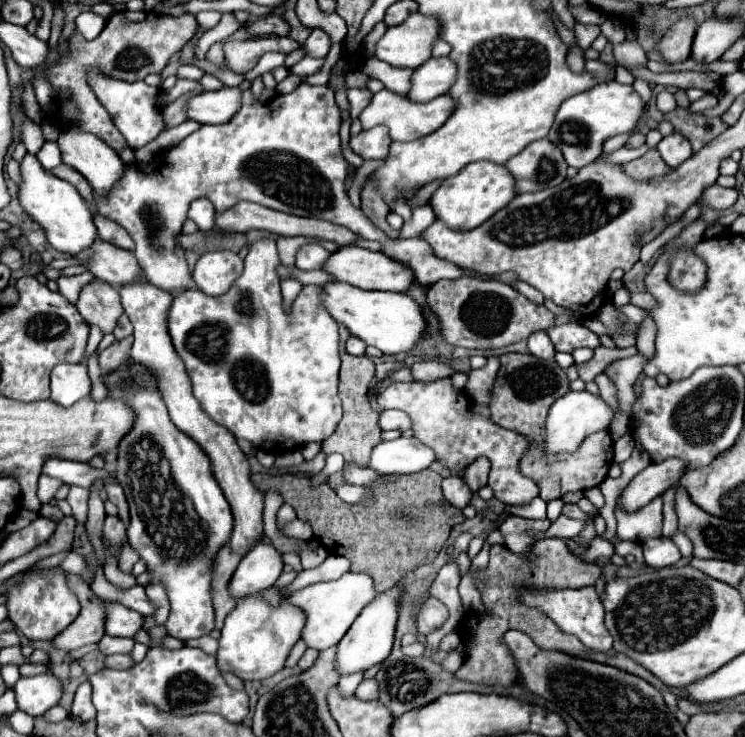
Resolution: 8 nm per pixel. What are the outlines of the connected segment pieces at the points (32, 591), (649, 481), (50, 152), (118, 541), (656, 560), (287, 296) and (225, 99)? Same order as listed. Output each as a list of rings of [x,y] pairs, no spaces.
[[[62,569],[50,571],[30,571],[24,581],[12,587],[8,593],[8,617],[16,625],[16,629],[26,635],[30,641],[52,641],[58,633],[62,633],[80,613],[80,603],[76,595],[66,585],[66,577]]]
[[[674,457],[660,463],[650,463],[622,491],[618,505],[622,505],[626,511],[636,511],[642,505],[648,505],[654,497],[668,491],[670,487],[678,485],[684,473],[686,473],[686,465],[682,465],[682,461]]]
[[[46,141],[44,147],[40,149],[40,153],[38,153],[36,157],[38,157],[38,161],[42,163],[42,167],[48,169],[48,171],[62,163],[62,161],[60,161],[60,149],[58,149],[58,145],[56,145],[54,141]]]
[[[106,517],[104,521],[104,541],[116,547],[122,547],[126,543],[126,525],[120,521],[120,517]]]
[[[654,537],[654,539],[646,539],[642,541],[642,549],[644,549],[644,561],[650,567],[670,567],[676,565],[682,555],[678,551],[678,547],[674,545],[674,541],[664,539],[664,537]]]
[[[294,279],[282,281],[282,297],[284,297],[282,303],[284,303],[284,311],[286,311],[286,313],[290,313],[290,307],[292,307],[294,299],[298,297],[300,289],[302,289],[302,285],[300,285],[298,281],[294,281]]]
[[[222,87],[214,93],[200,93],[188,103],[188,119],[198,123],[218,125],[230,121],[234,111],[238,113],[242,105],[242,89],[240,87]]]

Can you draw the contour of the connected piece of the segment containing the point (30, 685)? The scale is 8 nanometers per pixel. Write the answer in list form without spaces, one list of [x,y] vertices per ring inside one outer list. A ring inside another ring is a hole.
[[[52,673],[36,677],[20,677],[14,685],[18,709],[36,717],[44,715],[50,707],[58,705],[62,697],[62,683]]]

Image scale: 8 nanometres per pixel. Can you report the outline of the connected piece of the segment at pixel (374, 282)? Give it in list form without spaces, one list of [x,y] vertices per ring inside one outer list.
[[[348,245],[348,247],[342,247],[336,253],[332,253],[326,259],[326,265],[322,265],[322,271],[330,273],[336,281],[354,285],[364,291],[406,291],[414,283],[414,273],[410,269],[406,269],[404,265],[388,259],[380,251],[362,249],[356,245]]]

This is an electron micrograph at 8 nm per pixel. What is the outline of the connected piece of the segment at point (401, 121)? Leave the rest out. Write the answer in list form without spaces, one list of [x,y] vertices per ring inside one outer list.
[[[382,89],[372,97],[370,105],[360,113],[360,121],[362,121],[364,129],[376,127],[376,125],[388,125],[392,141],[414,141],[414,139],[426,137],[426,135],[434,133],[438,127],[442,127],[446,123],[446,119],[450,117],[450,113],[454,111],[454,107],[456,107],[456,103],[450,95],[436,97],[428,103],[414,103],[406,95],[394,93],[390,89]]]

